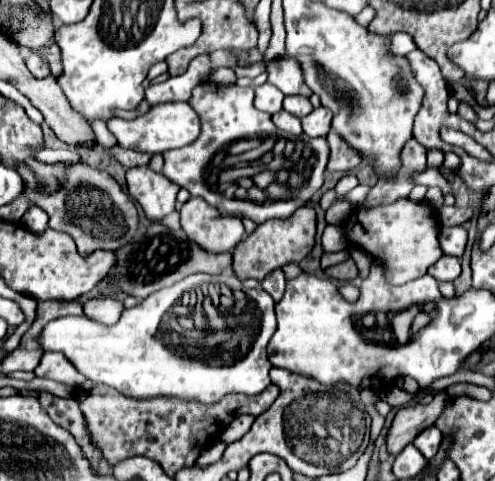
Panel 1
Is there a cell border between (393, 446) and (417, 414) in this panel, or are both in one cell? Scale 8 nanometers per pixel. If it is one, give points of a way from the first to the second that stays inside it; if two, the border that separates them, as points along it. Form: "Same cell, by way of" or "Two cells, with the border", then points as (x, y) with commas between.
Same cell, by way of (401, 429)

